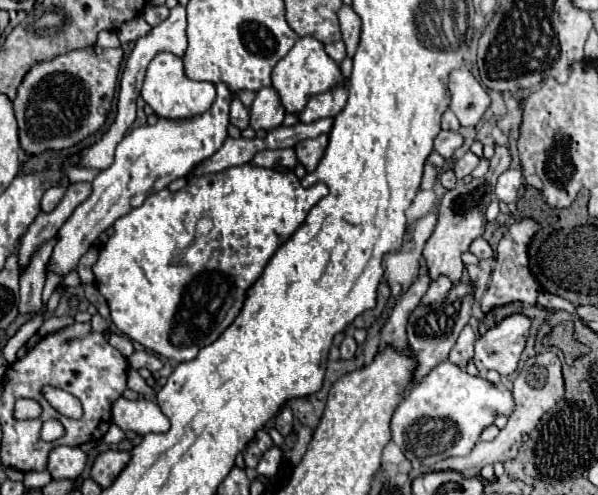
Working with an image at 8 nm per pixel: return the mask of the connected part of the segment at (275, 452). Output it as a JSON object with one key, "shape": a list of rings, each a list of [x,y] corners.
{"shape":[[[279,447],[267,449],[265,455],[263,455],[263,459],[261,459],[259,465],[257,465],[257,473],[263,475],[263,477],[273,477],[273,475],[279,471],[281,459],[283,459],[283,453],[281,453]]]}

